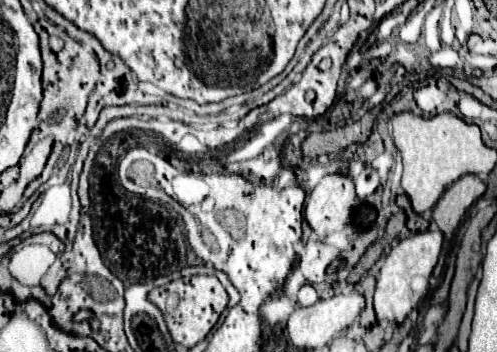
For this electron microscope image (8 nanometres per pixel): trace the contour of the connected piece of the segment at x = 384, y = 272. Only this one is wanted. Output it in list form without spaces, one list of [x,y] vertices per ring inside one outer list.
[[[423,231],[415,233],[399,243],[395,243],[385,257],[385,263],[377,277],[377,287],[373,296],[373,307],[376,321],[389,321],[393,325],[401,325],[409,313],[419,305],[419,301],[429,291],[429,277],[433,273],[433,267],[437,265],[437,257],[441,253],[443,235],[441,231]]]

